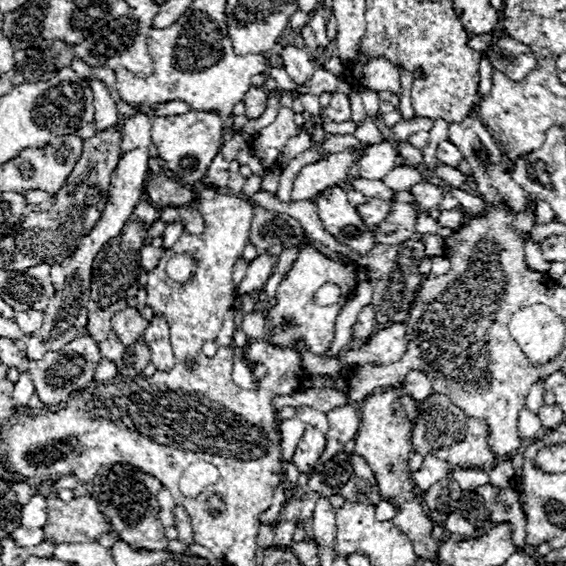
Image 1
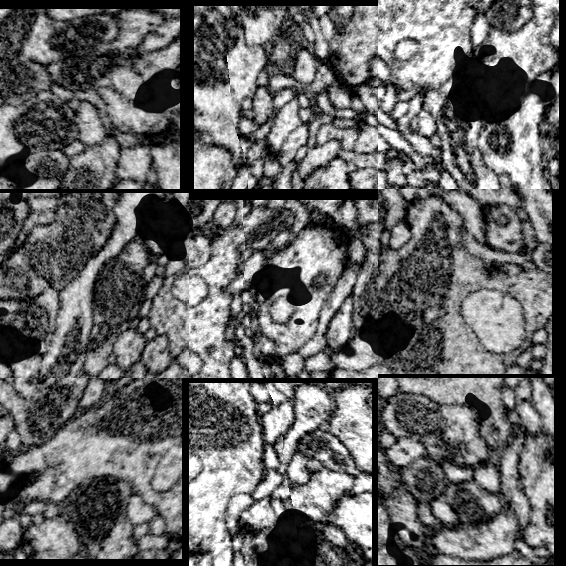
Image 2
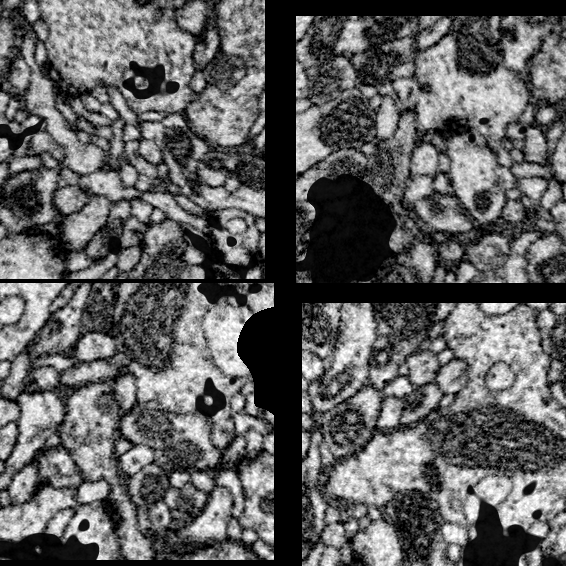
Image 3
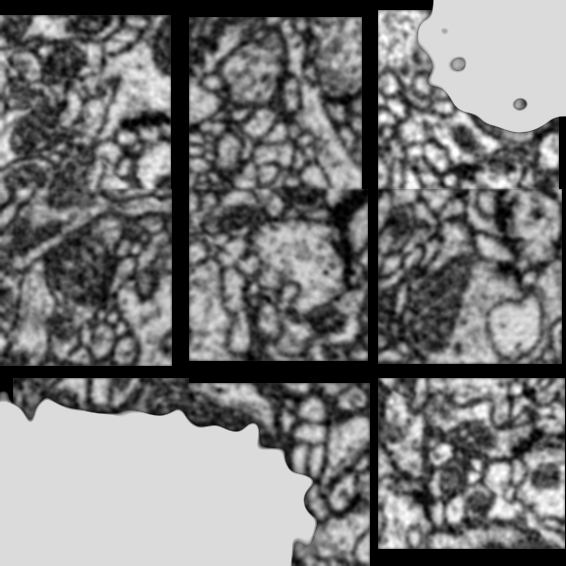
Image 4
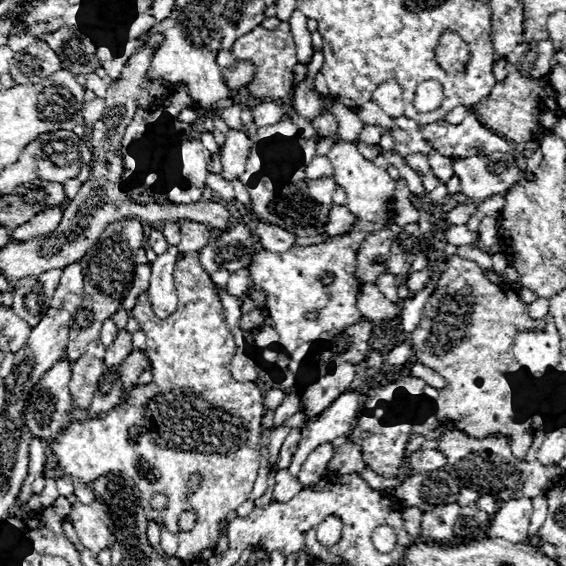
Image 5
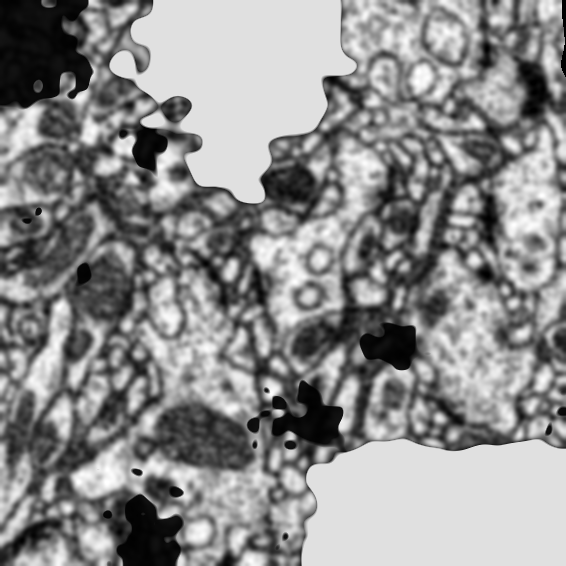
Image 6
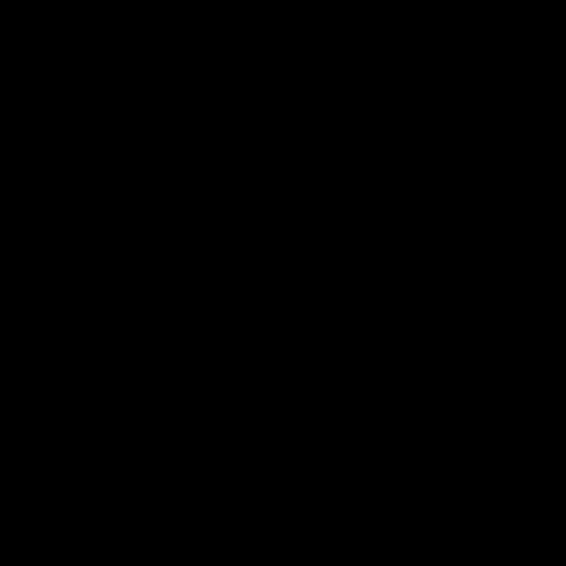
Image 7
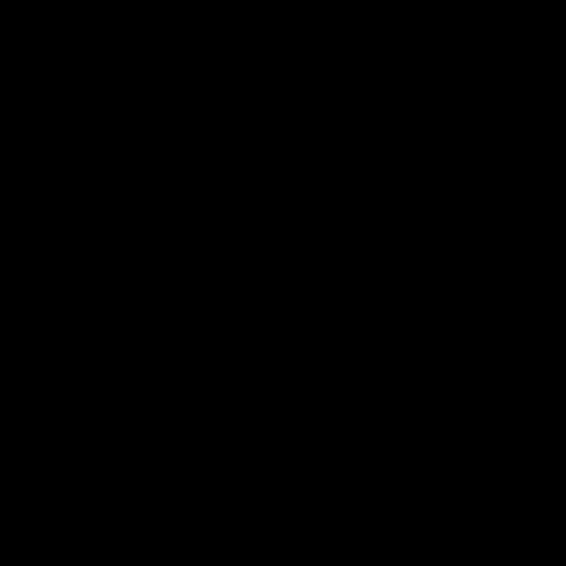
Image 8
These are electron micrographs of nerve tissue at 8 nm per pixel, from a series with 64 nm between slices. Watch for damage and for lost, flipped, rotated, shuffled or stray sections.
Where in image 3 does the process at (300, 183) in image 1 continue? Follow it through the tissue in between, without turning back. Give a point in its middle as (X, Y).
(21, 164)

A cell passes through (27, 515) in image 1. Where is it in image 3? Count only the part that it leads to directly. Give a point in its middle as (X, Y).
(334, 536)

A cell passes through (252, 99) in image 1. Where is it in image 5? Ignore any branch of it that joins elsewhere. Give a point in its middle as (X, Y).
(234, 156)

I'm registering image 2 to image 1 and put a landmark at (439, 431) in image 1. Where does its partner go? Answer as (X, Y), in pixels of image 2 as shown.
(410, 419)

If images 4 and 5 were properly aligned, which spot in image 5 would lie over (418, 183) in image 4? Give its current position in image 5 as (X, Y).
(423, 185)

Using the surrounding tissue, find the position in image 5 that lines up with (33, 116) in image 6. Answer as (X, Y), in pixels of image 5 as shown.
(29, 99)

